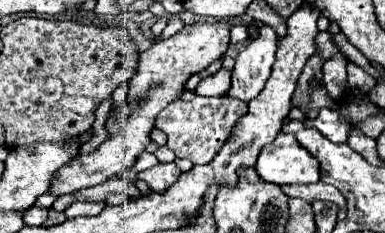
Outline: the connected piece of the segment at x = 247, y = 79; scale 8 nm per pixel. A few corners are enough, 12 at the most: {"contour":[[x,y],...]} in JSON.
{"contour":[[263,26],[235,58],[229,96],[265,88],[279,38]]}

